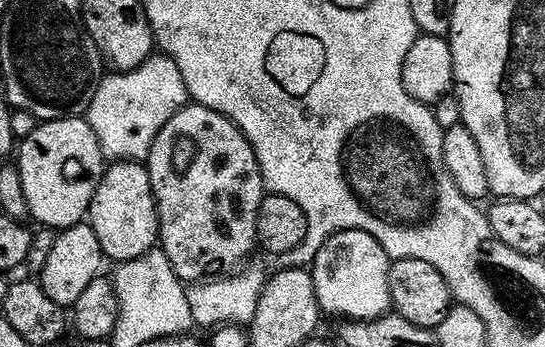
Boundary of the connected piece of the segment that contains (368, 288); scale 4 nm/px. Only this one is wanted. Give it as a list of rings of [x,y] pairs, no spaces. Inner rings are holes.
[[[339,230],[328,235],[310,263],[316,303],[328,314],[344,314],[348,320],[367,320],[389,313],[392,305],[388,287],[388,254],[365,230]]]

